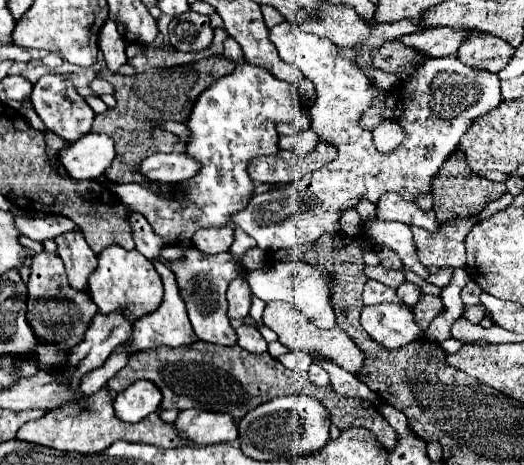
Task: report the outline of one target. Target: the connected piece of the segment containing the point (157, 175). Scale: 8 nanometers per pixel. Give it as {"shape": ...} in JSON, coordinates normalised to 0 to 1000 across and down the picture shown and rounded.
{"shape":[[[292,331],[265,353],[265,374],[288,391],[353,391],[380,357],[357,331]]]}

